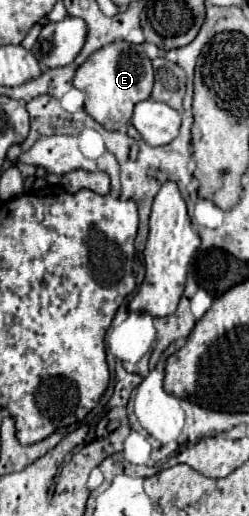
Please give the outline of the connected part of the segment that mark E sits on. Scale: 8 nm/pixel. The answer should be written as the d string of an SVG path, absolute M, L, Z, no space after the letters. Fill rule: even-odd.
M113 41L101 47L101 51L95 51L75 71L73 85L87 95L85 111L105 129L117 131L131 119L135 103L149 99L153 89L153 67L149 57L143 53L141 45Z

